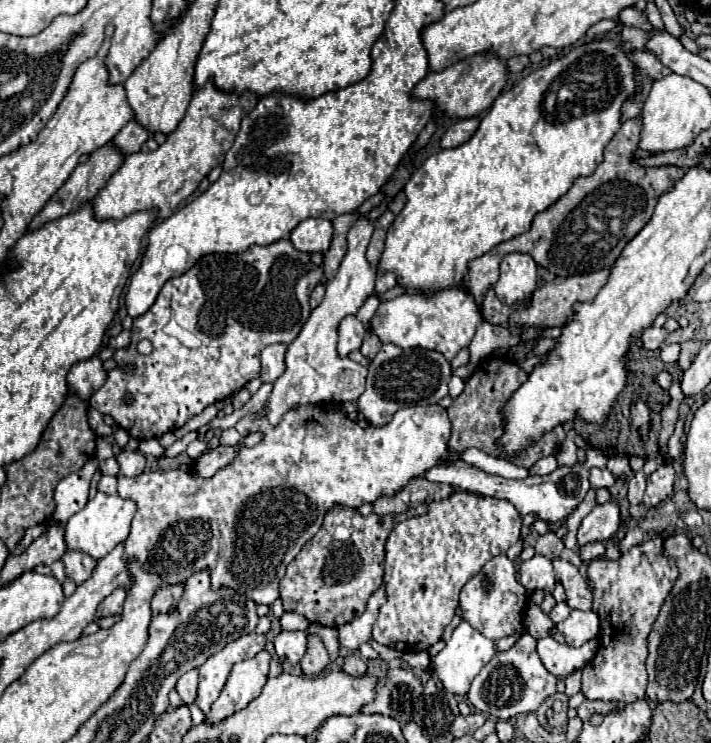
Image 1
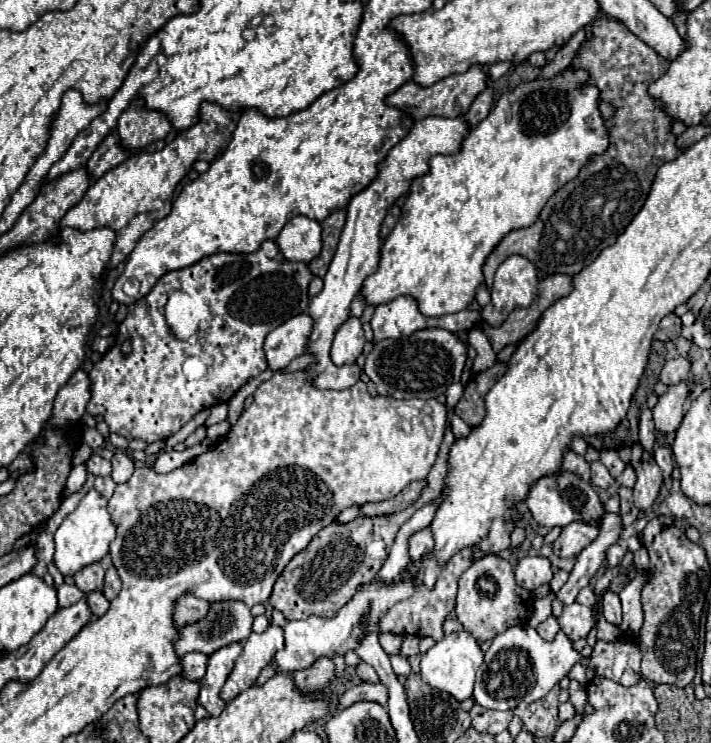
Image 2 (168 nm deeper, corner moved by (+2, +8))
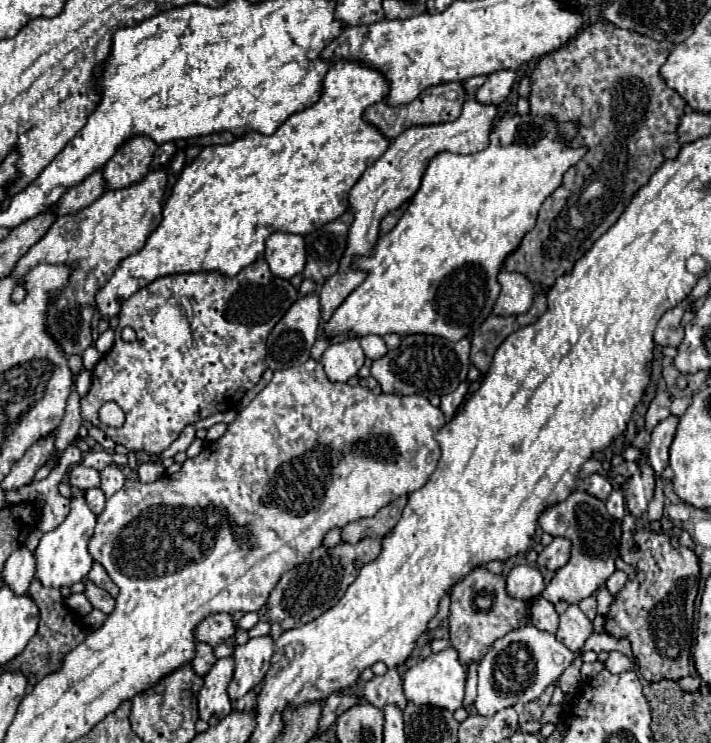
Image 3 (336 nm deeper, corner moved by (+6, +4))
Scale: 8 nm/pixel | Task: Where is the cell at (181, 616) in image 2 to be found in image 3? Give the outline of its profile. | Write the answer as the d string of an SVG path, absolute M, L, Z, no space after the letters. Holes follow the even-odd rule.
M215 613L197 625L195 637L197 641L205 641L211 647L217 647L219 643L233 637L235 631L237 631L237 625L229 613Z

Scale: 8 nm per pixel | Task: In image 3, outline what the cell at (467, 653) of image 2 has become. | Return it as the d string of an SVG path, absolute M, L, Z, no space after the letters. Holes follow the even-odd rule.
M447 647L441 653L431 653L427 659L419 661L409 669L403 677L403 691L405 697L415 705L435 705L453 713L463 703L465 681L467 681L467 669L459 663L457 651L453 647Z

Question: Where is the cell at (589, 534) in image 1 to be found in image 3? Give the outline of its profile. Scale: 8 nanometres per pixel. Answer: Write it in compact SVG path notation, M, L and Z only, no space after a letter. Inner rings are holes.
M555 537L537 557L537 565L545 567L549 571L561 569L571 555L571 541L565 537Z

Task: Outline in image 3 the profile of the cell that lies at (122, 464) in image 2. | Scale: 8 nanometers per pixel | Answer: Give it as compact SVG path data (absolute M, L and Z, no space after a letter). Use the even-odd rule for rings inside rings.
M109 465L101 471L101 491L111 497L113 493L117 493L125 483L125 477L121 473L121 469L117 465Z

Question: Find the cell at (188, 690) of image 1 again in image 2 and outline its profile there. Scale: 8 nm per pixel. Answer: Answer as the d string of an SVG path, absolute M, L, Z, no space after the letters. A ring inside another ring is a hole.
M187 653L181 659L181 667L183 667L183 677L191 679L191 681L199 681L205 675L205 667L207 667L207 655L203 653Z

